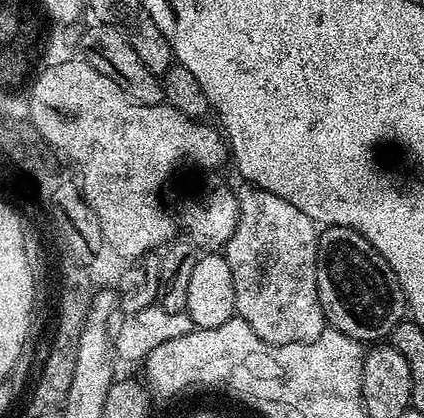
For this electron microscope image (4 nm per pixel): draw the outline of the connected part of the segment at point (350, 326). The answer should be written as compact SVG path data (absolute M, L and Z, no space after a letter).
M328 226L320 229L318 235L317 292L326 325L364 344L386 339L405 314L403 292L389 264L381 252L353 228Z

